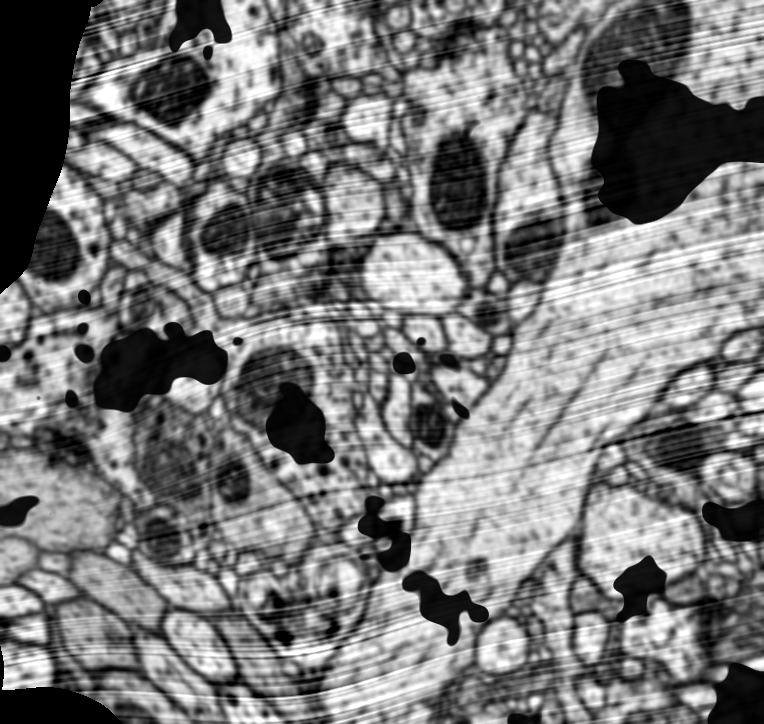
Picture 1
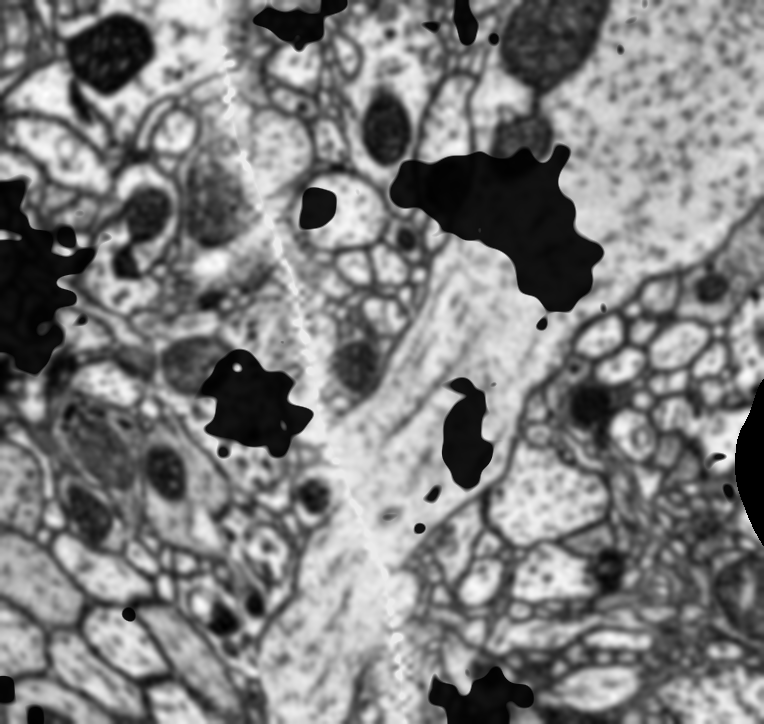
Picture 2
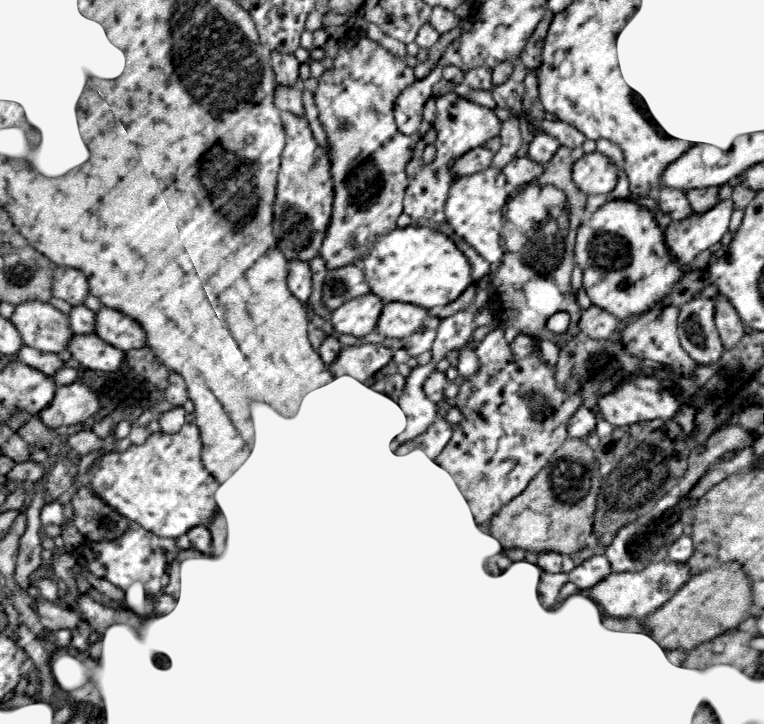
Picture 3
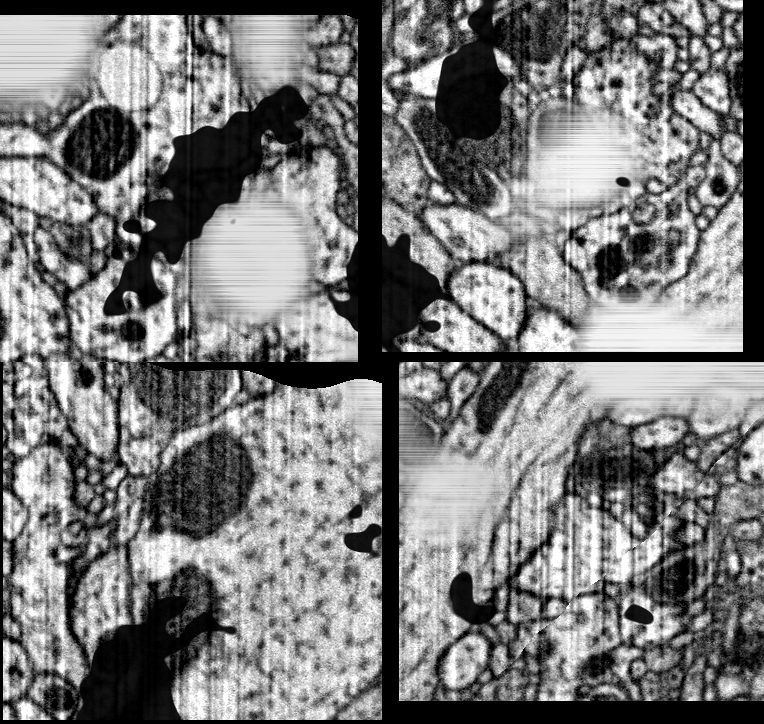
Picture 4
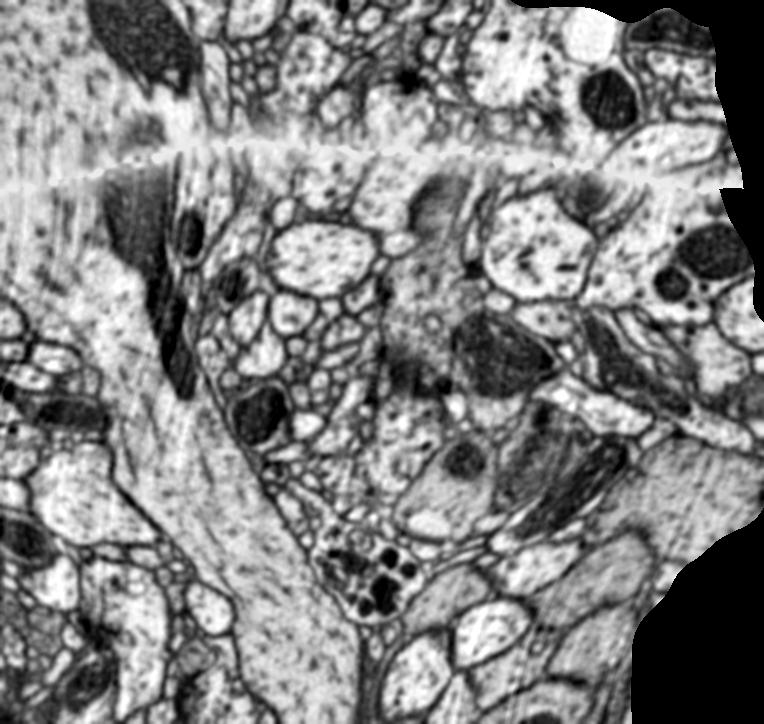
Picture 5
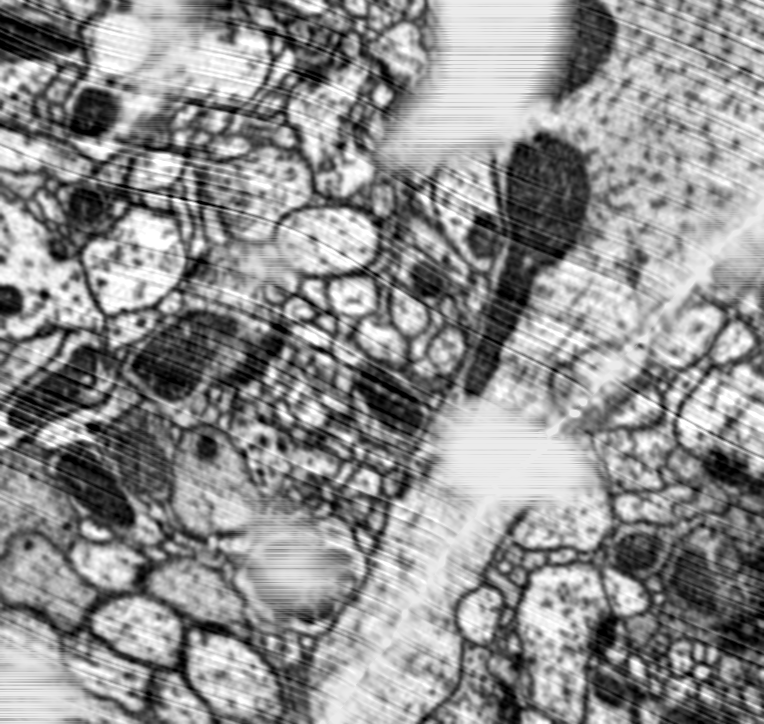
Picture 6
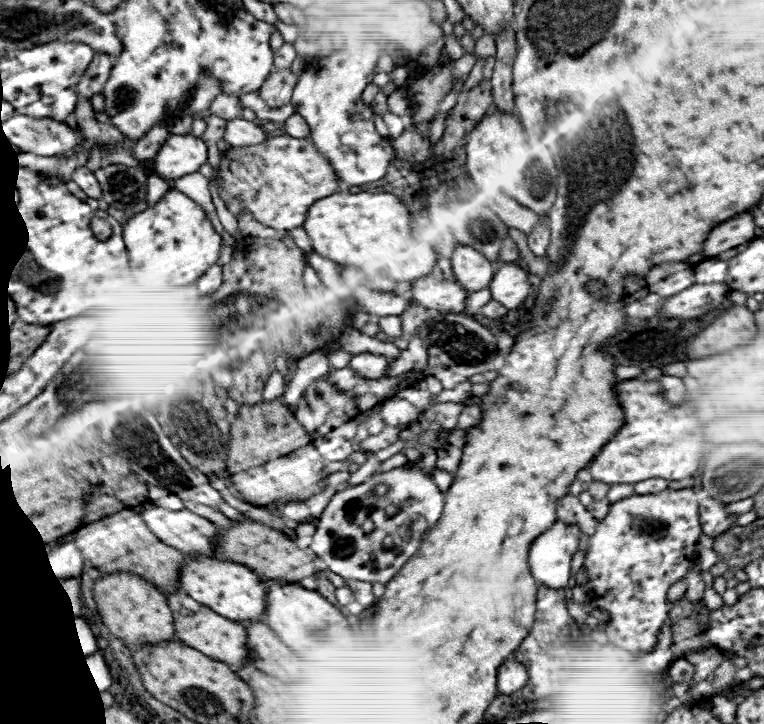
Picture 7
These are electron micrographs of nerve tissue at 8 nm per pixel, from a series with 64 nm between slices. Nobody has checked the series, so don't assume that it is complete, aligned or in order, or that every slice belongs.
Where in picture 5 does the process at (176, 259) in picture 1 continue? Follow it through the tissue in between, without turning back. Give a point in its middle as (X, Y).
(619, 199)

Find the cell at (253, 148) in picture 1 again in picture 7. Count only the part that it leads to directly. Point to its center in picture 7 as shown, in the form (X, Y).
(181, 156)

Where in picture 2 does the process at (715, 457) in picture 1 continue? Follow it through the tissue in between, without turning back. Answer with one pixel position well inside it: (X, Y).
(622, 427)

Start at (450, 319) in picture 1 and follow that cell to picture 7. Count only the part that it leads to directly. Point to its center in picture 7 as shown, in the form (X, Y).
(474, 271)

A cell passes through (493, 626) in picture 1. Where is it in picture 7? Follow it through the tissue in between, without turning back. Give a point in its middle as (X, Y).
(550, 560)

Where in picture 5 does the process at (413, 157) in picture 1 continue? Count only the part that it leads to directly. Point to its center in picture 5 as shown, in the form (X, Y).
(309, 68)

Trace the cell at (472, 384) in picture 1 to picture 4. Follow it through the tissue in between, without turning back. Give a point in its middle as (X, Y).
(411, 380)

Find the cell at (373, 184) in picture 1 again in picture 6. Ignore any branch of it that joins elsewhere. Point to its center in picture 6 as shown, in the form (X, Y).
(261, 188)

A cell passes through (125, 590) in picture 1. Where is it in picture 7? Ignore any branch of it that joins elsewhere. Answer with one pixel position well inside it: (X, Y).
(118, 537)

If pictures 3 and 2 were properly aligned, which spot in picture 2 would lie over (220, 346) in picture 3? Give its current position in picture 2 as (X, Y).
(490, 345)

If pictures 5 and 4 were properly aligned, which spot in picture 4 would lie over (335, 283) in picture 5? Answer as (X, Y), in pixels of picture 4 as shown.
(305, 352)

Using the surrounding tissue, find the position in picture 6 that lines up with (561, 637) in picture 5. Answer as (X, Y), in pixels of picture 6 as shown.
(64, 643)

